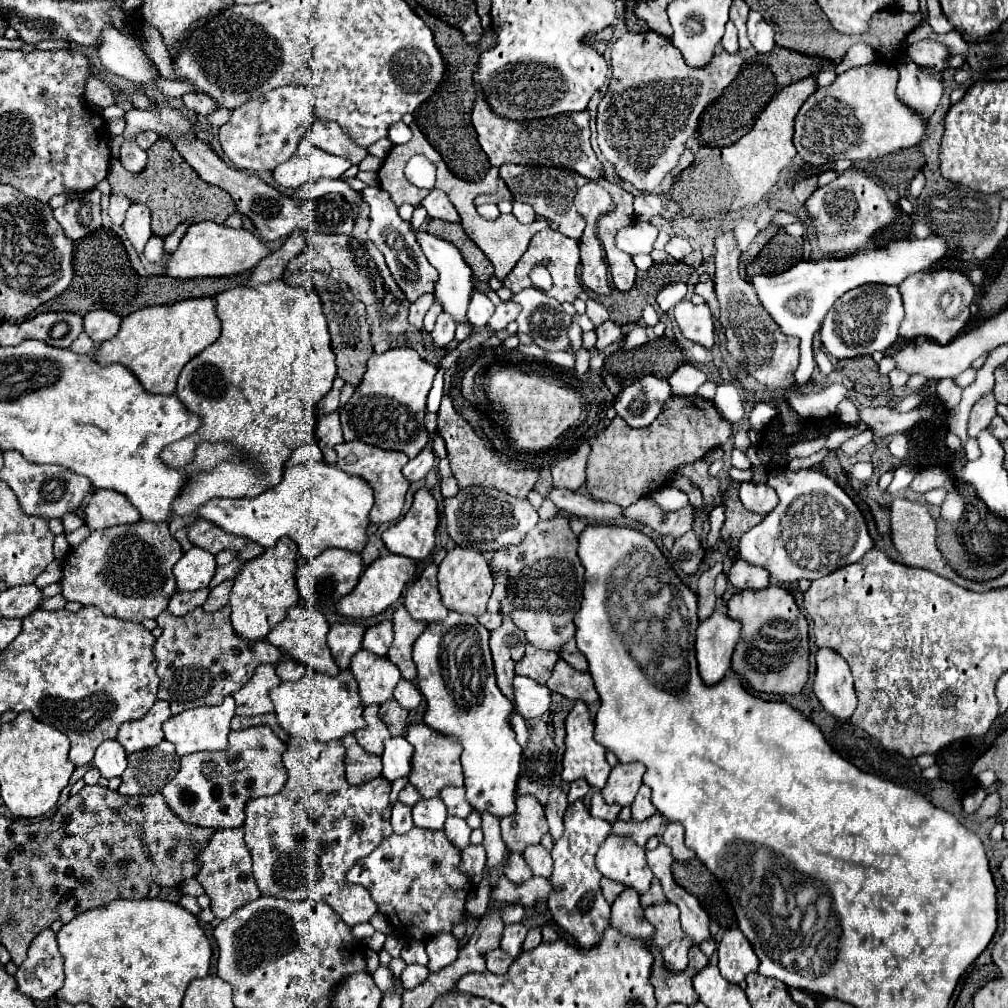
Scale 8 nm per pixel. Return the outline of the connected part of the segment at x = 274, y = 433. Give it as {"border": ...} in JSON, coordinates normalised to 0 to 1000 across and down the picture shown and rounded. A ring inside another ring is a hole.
{"border":[[[269,279],[257,285],[237,283],[215,291],[211,297],[215,314],[221,322],[219,334],[182,364],[174,386],[174,392],[184,406],[199,416],[199,424],[193,432],[162,443],[160,457],[170,465],[184,465],[191,459],[197,439],[227,439],[231,441],[233,451],[229,457],[217,459],[207,467],[195,467],[186,475],[182,487],[170,501],[172,513],[180,513],[184,521],[191,521],[197,515],[195,507],[207,495],[251,493],[265,483],[275,481],[281,471],[281,461],[291,445],[313,438],[314,400],[330,384],[334,372],[324,318],[318,307],[318,297],[313,291],[301,285],[289,285],[283,279]]]}

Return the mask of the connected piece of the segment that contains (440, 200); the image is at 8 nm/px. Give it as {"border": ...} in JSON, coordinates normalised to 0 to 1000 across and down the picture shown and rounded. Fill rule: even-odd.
{"border":[[[428,189],[420,199],[418,203],[424,207],[424,211],[430,215],[430,217],[439,217],[439,219],[447,219],[447,221],[453,221],[455,219],[455,211],[451,209],[449,201],[443,197],[443,193],[439,189]]]}

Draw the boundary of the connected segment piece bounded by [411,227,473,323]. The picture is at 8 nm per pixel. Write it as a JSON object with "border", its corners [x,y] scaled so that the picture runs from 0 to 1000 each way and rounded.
{"border":[[[408,225],[408,229],[412,231],[412,235],[416,235],[416,243],[422,251],[422,255],[426,257],[426,261],[436,269],[436,279],[432,283],[432,297],[438,301],[439,309],[447,311],[447,314],[451,316],[451,320],[461,320],[463,318],[463,303],[465,303],[465,293],[469,289],[469,281],[467,281],[467,267],[465,263],[461,261],[461,257],[457,255],[455,247],[451,243],[447,243],[445,239],[438,237],[438,235],[432,235],[424,229],[418,229],[418,227],[412,227]]]}

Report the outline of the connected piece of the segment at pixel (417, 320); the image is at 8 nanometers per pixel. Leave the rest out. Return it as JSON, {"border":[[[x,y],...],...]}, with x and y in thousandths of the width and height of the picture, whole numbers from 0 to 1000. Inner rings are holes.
{"border":[[[418,293],[412,301],[408,301],[408,307],[406,307],[406,320],[412,322],[414,326],[420,324],[420,314],[424,311],[424,307],[428,305],[430,301],[430,295],[428,293]]]}

